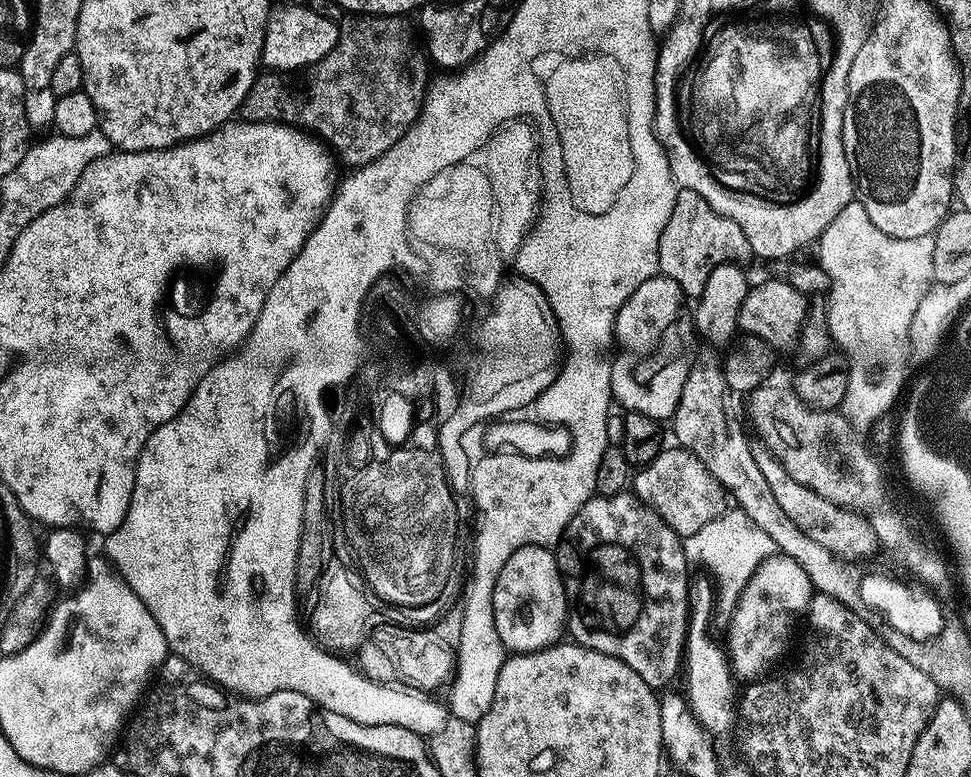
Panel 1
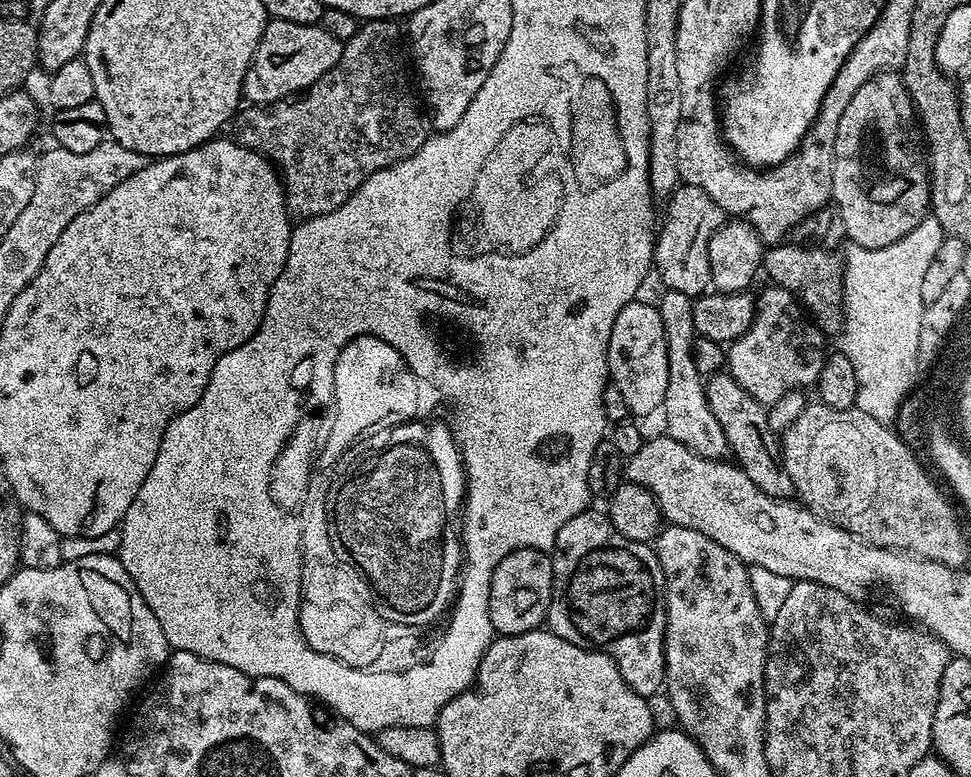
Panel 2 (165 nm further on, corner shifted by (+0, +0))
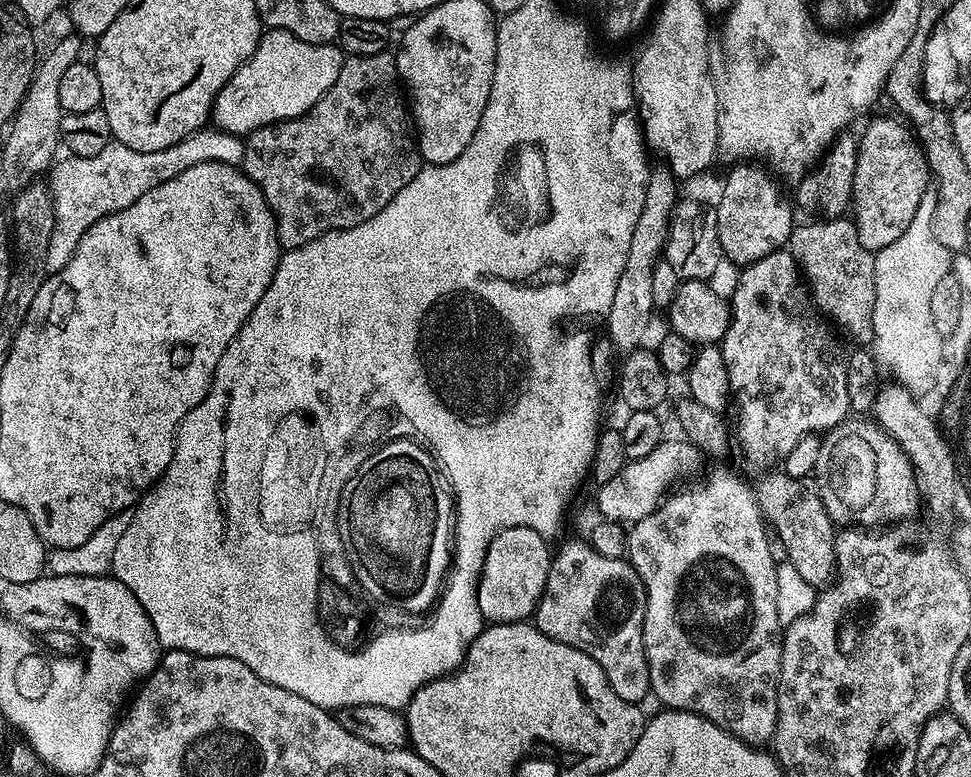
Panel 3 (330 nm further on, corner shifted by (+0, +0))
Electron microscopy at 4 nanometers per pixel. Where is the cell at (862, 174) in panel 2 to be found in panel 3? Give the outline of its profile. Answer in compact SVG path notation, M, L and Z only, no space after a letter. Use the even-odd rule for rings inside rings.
M872 120L865 126L864 133L859 133L856 145L850 212L858 230L858 242L873 254L906 234L910 221L914 219L914 210L918 210L918 202L922 202L930 188L924 149L914 139L913 133L900 124Z

